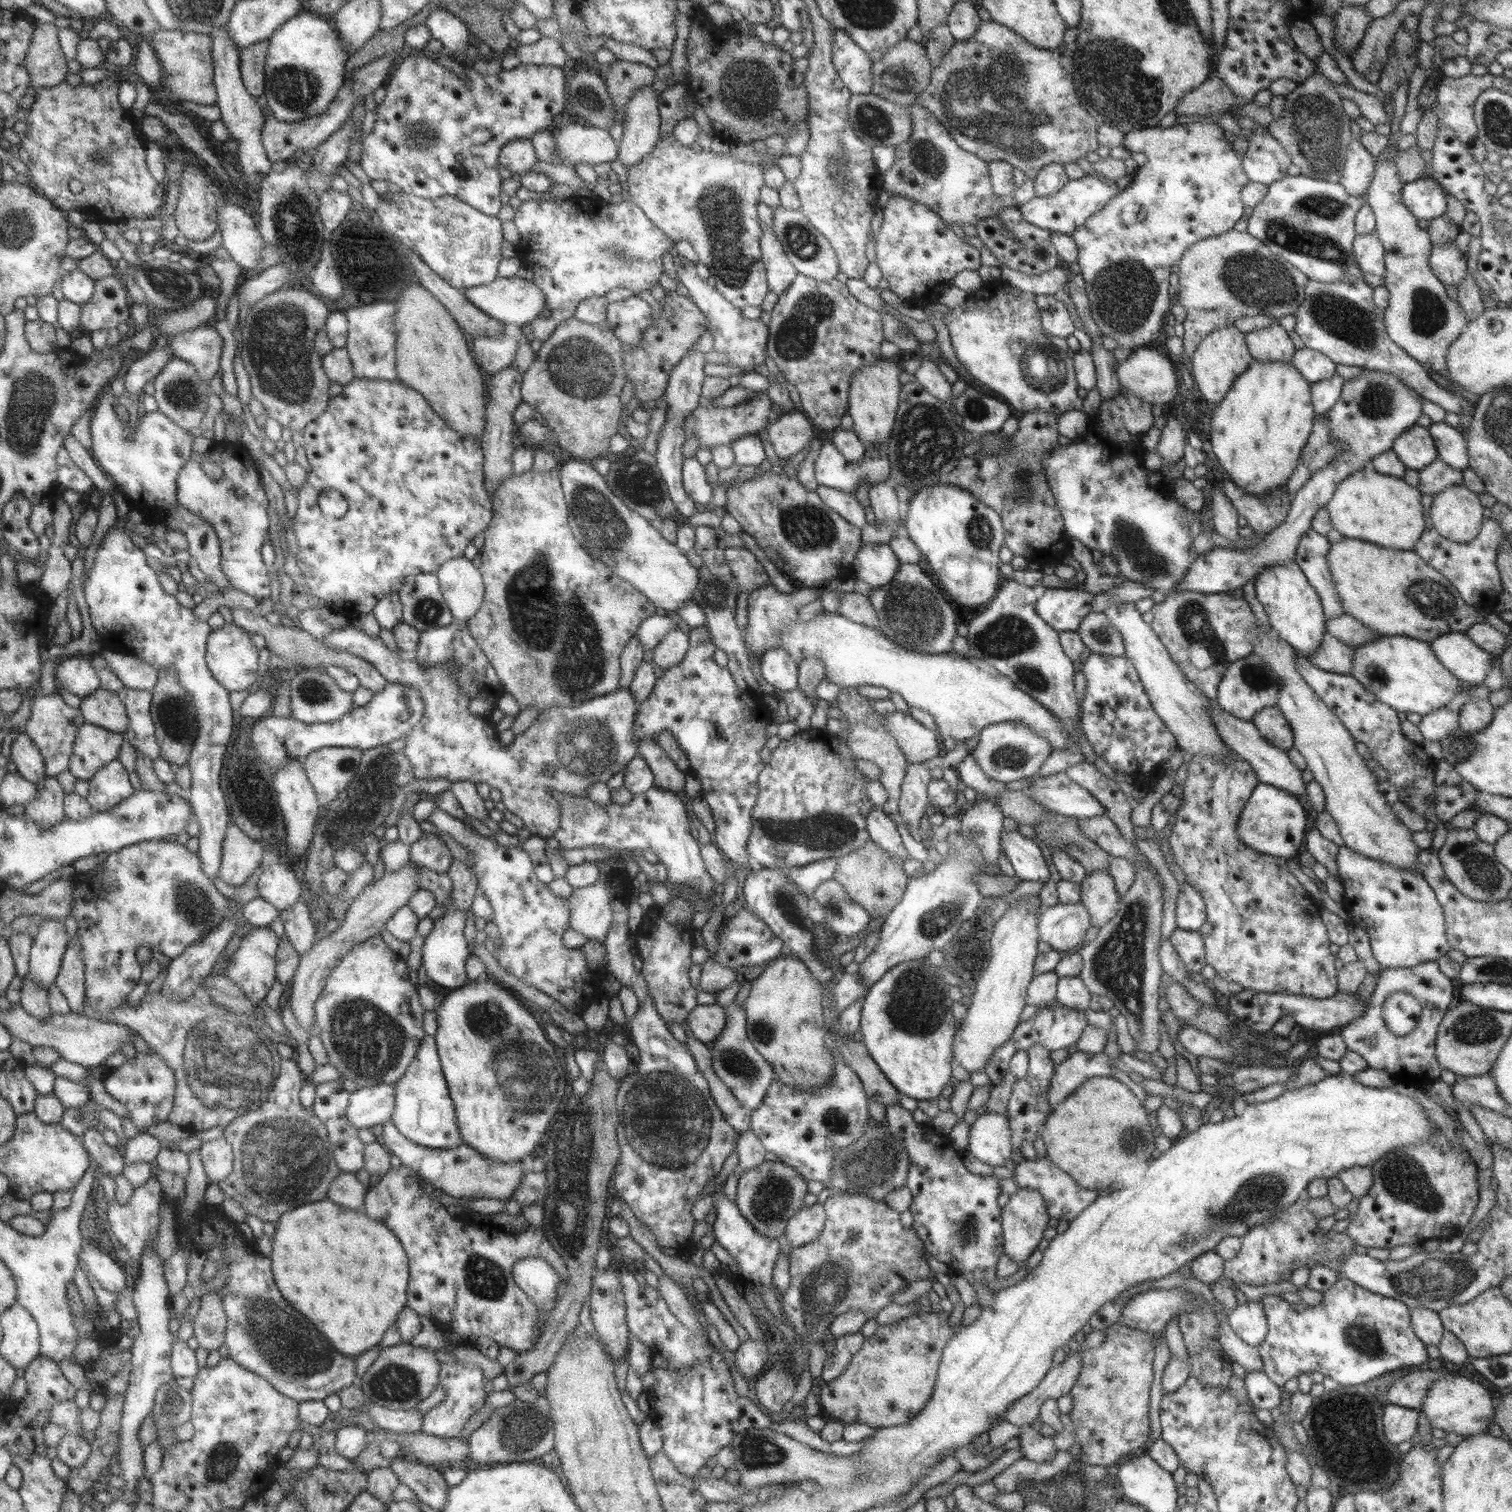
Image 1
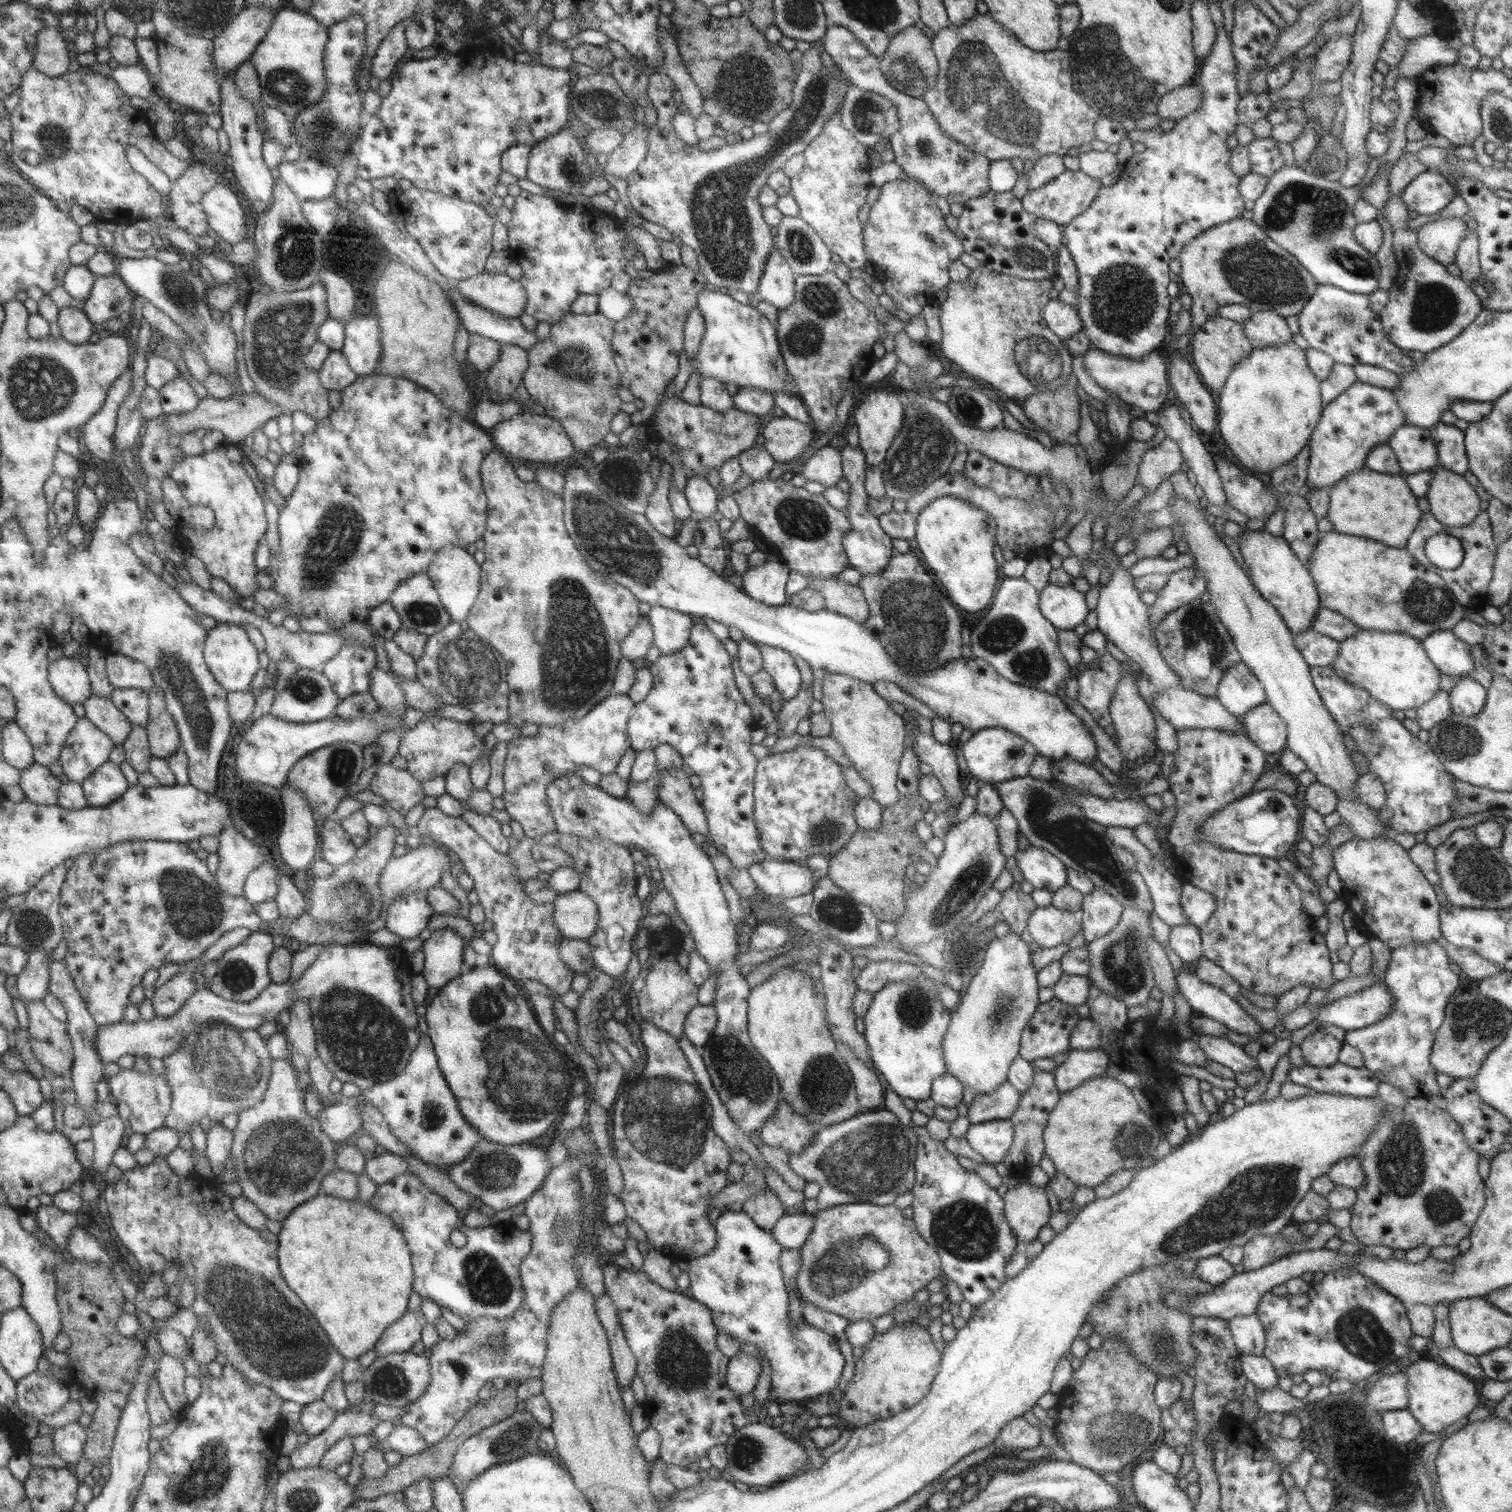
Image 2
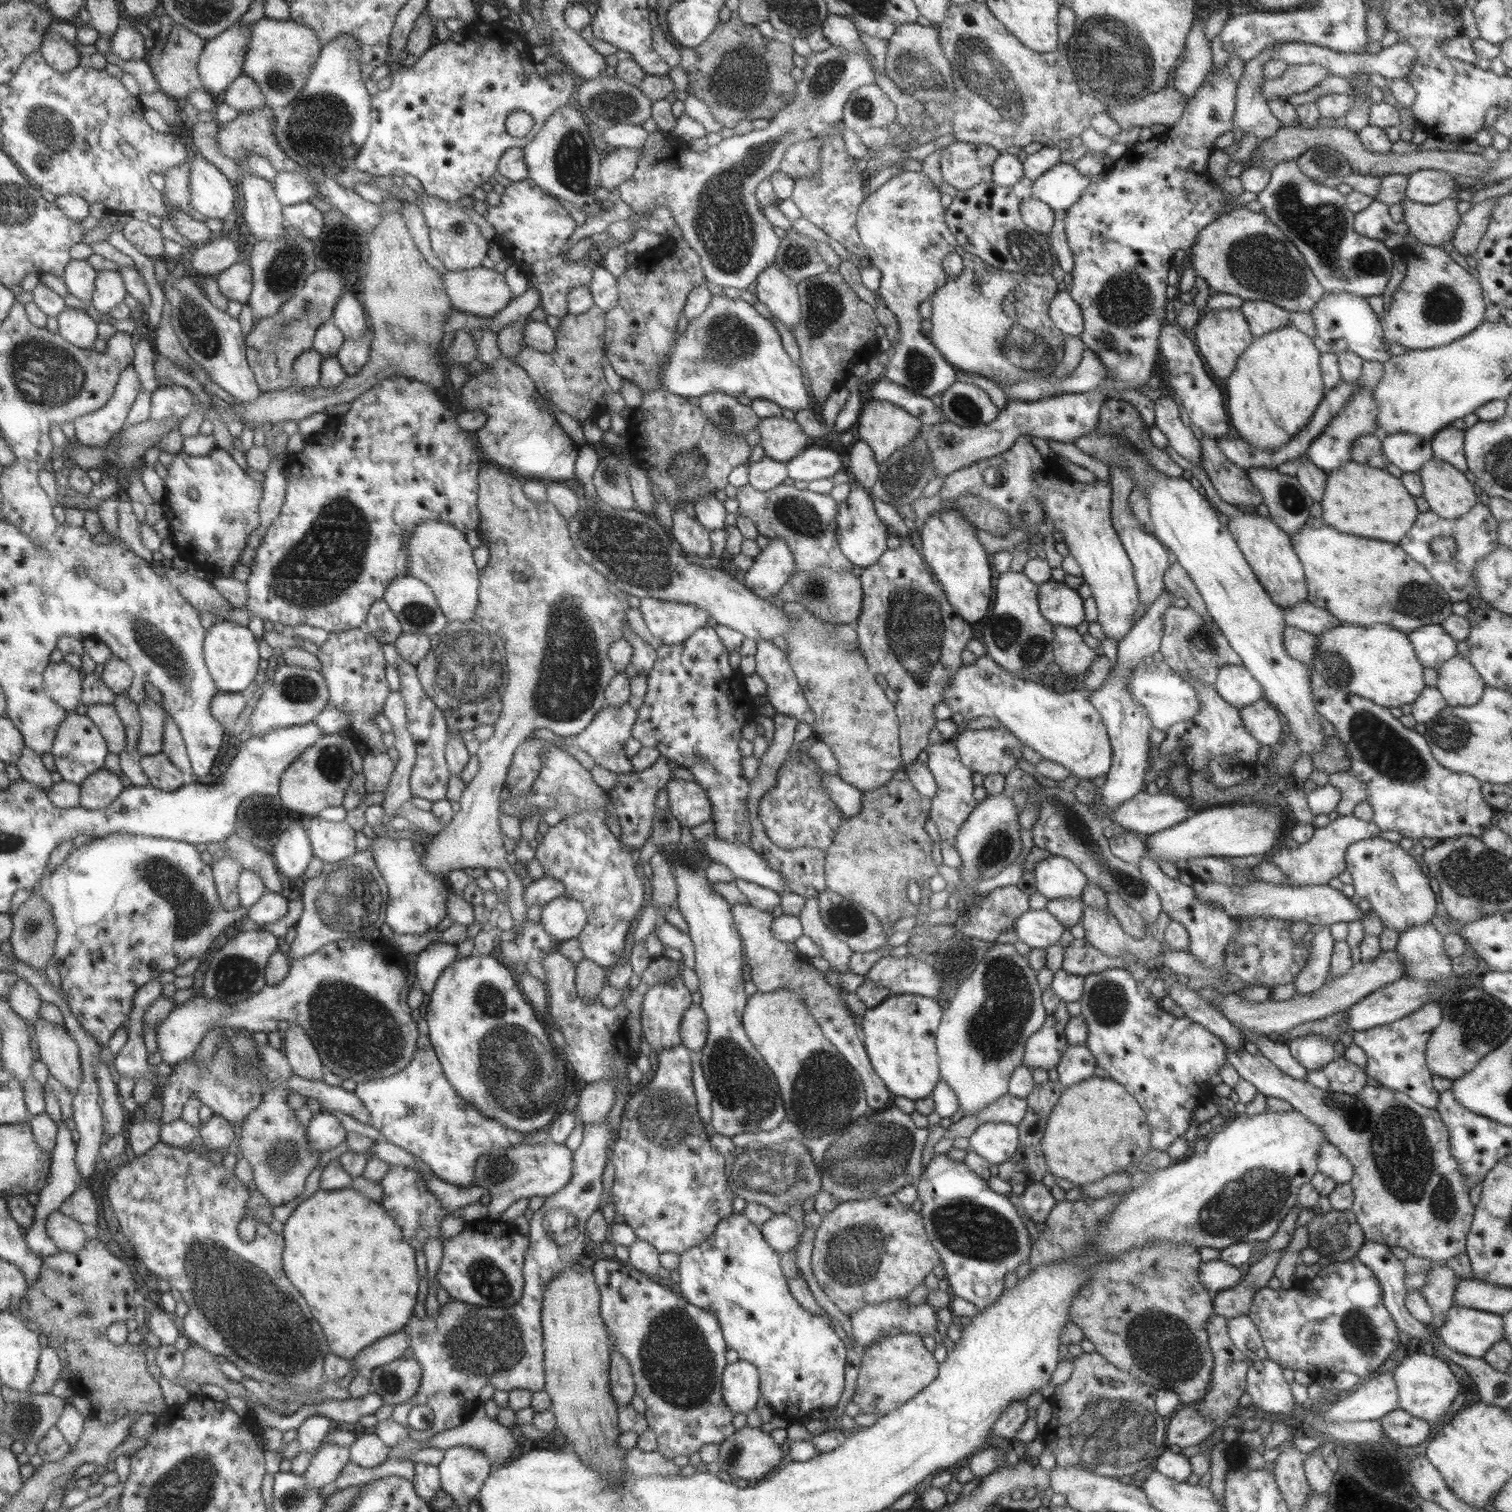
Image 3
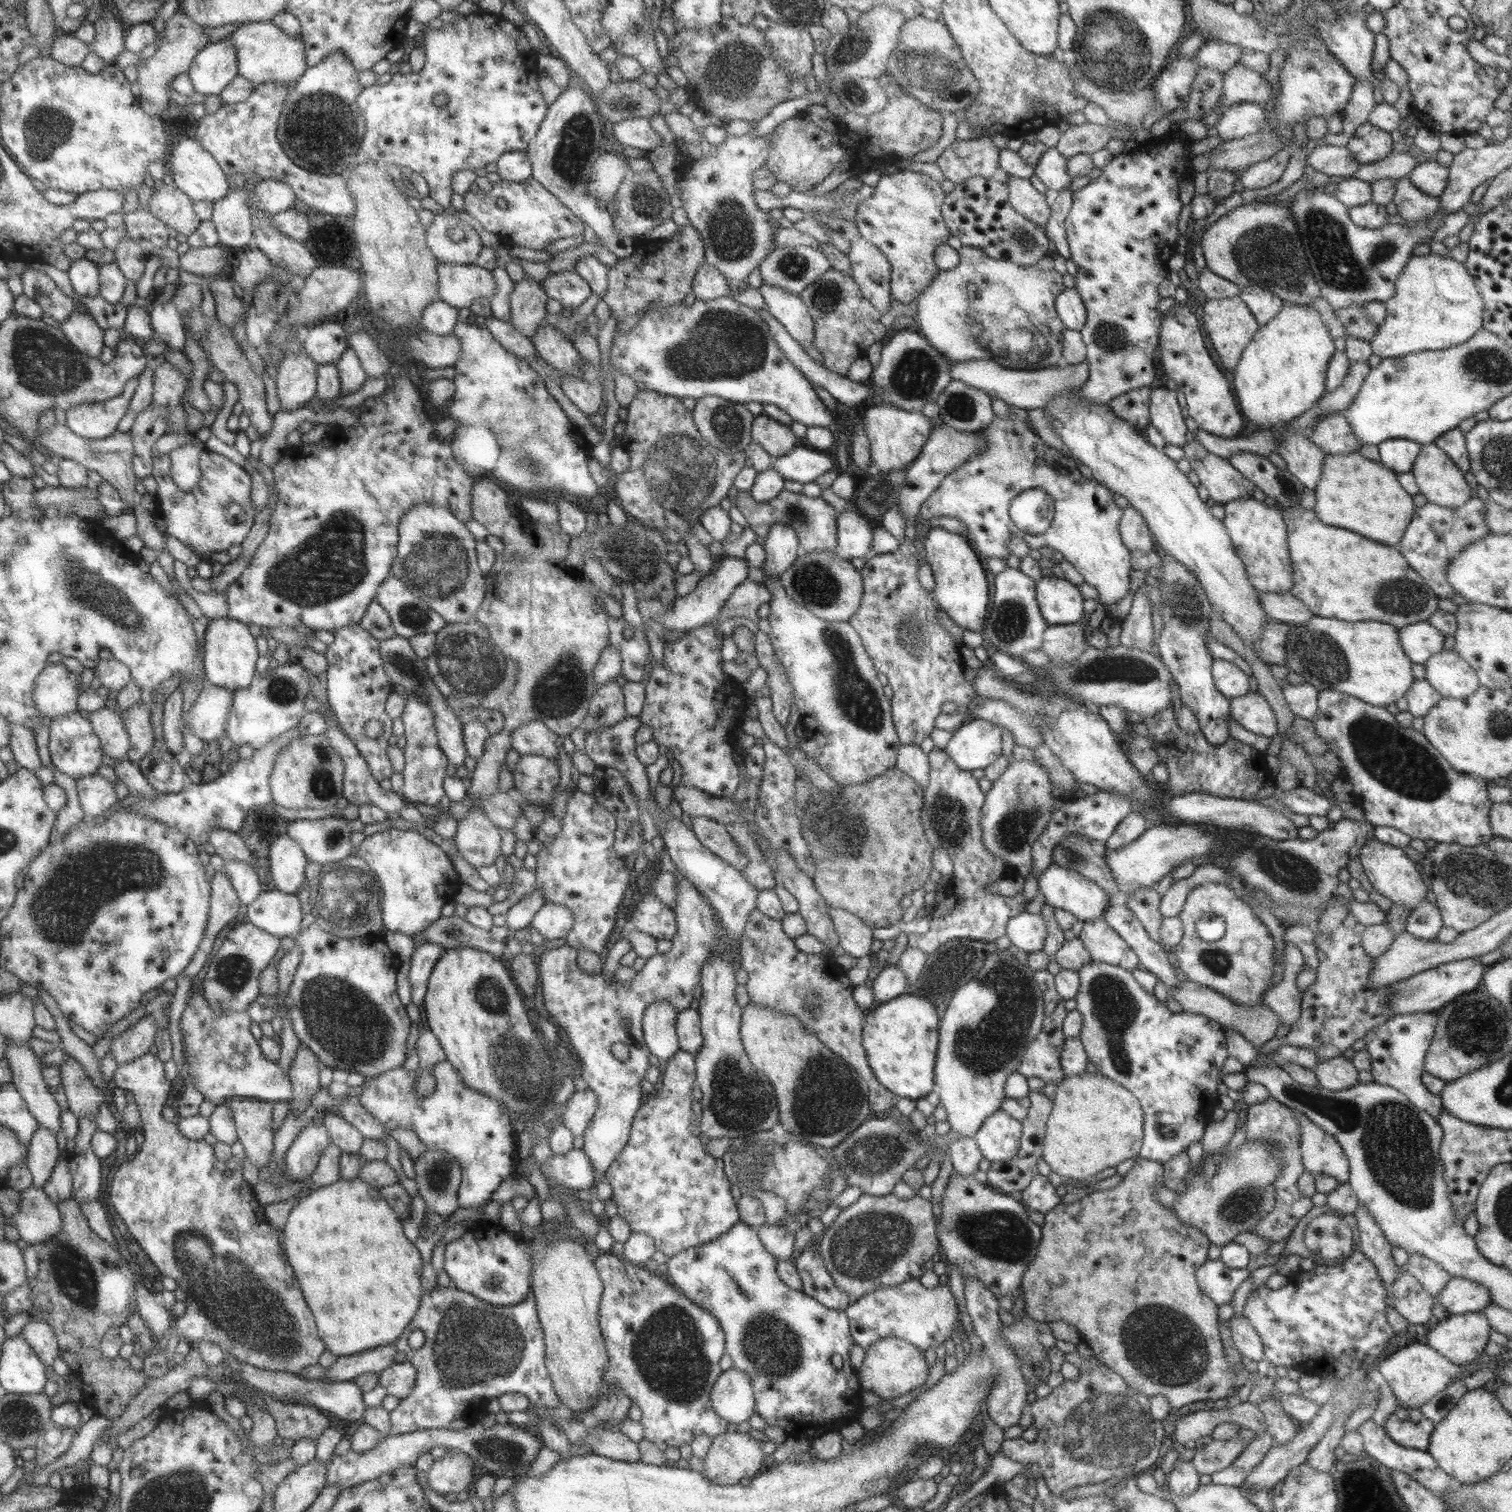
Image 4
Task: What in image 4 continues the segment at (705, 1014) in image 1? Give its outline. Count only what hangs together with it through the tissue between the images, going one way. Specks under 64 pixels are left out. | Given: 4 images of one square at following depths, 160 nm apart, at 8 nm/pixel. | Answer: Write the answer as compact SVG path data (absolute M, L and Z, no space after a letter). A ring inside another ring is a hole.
M687 1007L676 1014L676 1035L682 1051L696 1055L702 1045L698 1010Z

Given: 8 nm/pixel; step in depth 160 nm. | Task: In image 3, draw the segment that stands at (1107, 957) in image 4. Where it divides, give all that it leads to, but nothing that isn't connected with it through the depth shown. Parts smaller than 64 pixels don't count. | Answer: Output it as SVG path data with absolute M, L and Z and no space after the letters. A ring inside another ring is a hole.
M1085 906L1080 918L1080 923L1084 928L1084 939L1089 946L1109 957L1135 957L1138 961L1145 962L1149 958L1159 959L1163 948L1161 942L1164 942L1164 930L1170 918L1164 912L1161 912L1157 920L1146 929L1146 934L1139 940L1127 936L1119 926L1114 915L1108 915L1103 909L1096 909Z

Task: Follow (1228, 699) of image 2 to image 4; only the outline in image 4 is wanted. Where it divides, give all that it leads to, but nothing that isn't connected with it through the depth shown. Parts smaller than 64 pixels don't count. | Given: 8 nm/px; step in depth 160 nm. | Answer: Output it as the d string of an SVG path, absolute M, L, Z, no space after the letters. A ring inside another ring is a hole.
M1213 660L1212 680L1216 690L1227 699L1249 693L1249 678L1235 664L1226 660Z

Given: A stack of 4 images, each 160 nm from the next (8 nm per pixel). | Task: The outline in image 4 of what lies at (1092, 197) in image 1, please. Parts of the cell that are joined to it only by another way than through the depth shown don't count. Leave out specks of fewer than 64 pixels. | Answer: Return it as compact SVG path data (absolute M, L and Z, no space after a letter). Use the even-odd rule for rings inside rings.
M1047 147L1032 169L1045 189L1059 193L1063 189L1070 189L1071 185L1072 178L1067 174L1066 164L1067 159L1057 152L1056 147Z

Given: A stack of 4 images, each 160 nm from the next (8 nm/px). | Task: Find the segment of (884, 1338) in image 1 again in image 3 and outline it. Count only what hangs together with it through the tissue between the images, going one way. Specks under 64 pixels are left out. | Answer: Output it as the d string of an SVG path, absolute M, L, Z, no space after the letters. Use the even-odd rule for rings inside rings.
M898 1333L887 1336L861 1352L860 1362L852 1401L863 1414L885 1415L921 1392L938 1373L938 1363L929 1352L921 1336L911 1333Z

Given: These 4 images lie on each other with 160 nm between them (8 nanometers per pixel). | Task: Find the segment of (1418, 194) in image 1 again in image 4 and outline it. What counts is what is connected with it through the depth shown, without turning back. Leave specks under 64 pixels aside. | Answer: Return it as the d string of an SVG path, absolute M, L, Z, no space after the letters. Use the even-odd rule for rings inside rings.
M1423 160L1413 167L1407 177L1421 193L1438 198L1447 185L1448 168L1433 160Z

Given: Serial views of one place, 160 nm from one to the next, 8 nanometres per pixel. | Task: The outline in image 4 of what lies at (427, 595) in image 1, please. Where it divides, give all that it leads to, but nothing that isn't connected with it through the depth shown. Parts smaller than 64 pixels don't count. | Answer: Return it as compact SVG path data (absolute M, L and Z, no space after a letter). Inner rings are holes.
M390 574L377 588L374 599L385 609L395 634L401 638L436 633L446 625L441 615L417 598L405 582Z

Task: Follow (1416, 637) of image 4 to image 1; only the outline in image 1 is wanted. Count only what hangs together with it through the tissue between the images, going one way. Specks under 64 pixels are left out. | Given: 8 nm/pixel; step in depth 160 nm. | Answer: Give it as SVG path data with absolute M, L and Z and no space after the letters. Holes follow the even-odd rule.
M1464 631L1441 634L1429 644L1439 663L1454 678L1474 689L1485 681L1490 654L1479 648Z

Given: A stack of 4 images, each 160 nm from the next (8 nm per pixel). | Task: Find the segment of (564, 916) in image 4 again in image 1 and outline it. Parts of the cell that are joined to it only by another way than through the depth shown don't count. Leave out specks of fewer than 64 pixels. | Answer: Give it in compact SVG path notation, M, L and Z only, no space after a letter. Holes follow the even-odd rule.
M603 879L589 886L573 889L567 898L570 904L569 928L587 939L605 940L610 927L613 909L610 903L610 888Z

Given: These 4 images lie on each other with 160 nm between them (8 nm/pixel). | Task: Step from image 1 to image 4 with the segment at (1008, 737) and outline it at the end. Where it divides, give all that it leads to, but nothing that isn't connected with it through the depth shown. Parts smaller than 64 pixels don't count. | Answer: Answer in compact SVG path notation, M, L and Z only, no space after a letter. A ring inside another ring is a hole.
M982 719L966 721L955 728L943 750L963 770L984 770L1001 756L1001 729Z

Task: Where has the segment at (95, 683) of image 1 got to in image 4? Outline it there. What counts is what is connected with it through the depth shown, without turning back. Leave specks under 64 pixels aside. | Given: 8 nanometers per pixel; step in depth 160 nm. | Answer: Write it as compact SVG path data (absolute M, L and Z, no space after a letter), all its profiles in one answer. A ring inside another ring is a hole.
M49 663L37 678L35 700L46 718L55 720L77 712L80 694L77 676L61 663Z

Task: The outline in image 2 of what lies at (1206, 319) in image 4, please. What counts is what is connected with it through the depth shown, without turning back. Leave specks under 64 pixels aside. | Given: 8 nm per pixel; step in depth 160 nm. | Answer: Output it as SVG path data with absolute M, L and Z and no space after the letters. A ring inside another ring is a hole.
M1219 315L1205 322L1192 332L1192 339L1188 347L1189 361L1200 377L1200 381L1212 392L1222 389L1233 367L1252 351L1249 341L1245 337L1242 325L1226 320Z

